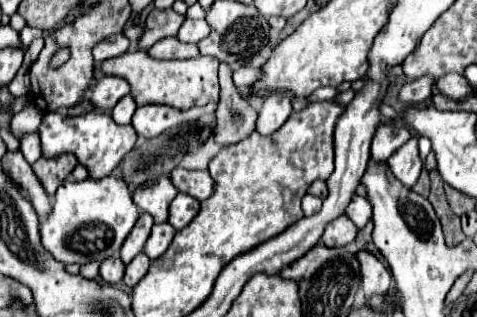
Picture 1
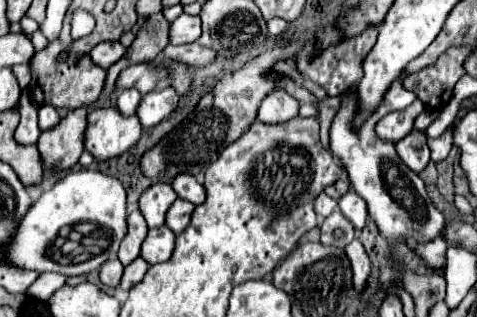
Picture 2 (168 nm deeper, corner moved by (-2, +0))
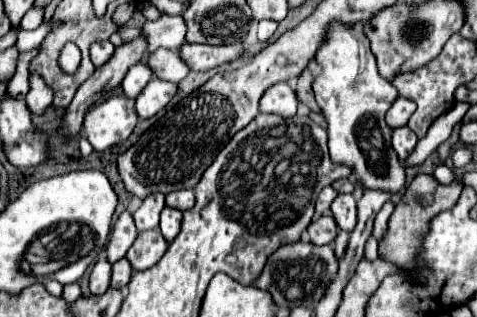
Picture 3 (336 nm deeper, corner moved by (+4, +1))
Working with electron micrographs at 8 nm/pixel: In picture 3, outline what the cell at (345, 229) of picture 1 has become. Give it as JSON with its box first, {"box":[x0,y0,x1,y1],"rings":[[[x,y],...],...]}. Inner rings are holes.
{"box":[309,213,337,245],"rings":[[[325,213],[317,221],[313,221],[309,225],[309,235],[311,235],[311,243],[315,243],[315,245],[333,243],[337,237],[337,223],[333,221],[333,215]]]}

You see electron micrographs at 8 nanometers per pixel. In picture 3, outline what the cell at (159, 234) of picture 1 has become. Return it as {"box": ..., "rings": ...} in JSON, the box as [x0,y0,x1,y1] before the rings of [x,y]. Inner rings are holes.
{"box":[125,229,167,271],"rings":[[[153,229],[153,231],[143,231],[137,235],[125,259],[131,263],[133,271],[145,271],[153,267],[163,257],[165,251],[167,251],[165,237],[161,235],[159,229]]]}

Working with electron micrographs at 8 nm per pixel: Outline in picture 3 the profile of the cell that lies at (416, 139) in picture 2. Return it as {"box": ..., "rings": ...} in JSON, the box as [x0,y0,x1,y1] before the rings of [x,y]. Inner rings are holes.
{"box":[393,125,417,161],"rings":[[[407,125],[393,129],[393,149],[401,161],[409,157],[409,153],[415,149],[415,145],[417,145],[417,135]]]}

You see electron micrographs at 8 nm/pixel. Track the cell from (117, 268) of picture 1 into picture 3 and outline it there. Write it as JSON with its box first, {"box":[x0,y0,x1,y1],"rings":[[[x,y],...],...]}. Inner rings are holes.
{"box":[89,259,111,295],"rings":[[[99,259],[89,277],[89,291],[93,295],[103,295],[109,289],[111,281],[111,263],[107,259]]]}

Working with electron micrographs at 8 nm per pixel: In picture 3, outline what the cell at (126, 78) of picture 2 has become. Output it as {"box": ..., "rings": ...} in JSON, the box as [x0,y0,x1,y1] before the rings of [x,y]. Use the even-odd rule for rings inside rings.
{"box":[149,49,189,83],"rings":[[[157,49],[157,53],[149,55],[149,65],[155,77],[173,83],[181,83],[189,75],[189,65],[171,49]]]}

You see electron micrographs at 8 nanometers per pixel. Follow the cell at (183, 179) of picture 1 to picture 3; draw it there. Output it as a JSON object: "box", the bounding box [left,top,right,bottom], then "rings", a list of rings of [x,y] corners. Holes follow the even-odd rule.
{"box":[167,189,195,211],"rings":[[[181,189],[179,193],[169,193],[167,195],[167,207],[173,207],[173,209],[179,209],[179,211],[187,211],[195,205],[195,193],[191,189]]]}

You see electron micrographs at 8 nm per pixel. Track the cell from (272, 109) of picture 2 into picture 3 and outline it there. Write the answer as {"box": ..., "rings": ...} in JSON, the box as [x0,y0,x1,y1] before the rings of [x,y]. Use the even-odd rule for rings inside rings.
{"box":[261,83,297,117],"rings":[[[277,83],[267,89],[267,93],[261,97],[261,111],[263,113],[275,113],[281,117],[293,117],[297,113],[297,95],[287,83]]]}

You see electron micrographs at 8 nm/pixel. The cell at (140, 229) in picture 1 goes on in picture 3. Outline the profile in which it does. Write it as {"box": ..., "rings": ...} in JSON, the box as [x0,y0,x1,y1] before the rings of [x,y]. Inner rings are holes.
{"box":[107,211,137,263],"rings":[[[123,211],[113,225],[113,233],[107,243],[107,259],[111,263],[115,263],[121,257],[125,257],[125,253],[127,253],[129,245],[133,245],[135,237],[137,237],[137,229],[133,223],[133,217],[129,211]]]}

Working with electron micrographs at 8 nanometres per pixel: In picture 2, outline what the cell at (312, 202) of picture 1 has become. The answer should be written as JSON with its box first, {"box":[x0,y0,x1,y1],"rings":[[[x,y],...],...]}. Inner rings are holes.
{"box":[315,192,337,218],"rings":[[[323,192],[315,198],[315,212],[317,212],[319,218],[327,218],[333,212],[335,206],[337,206],[337,202],[333,198],[329,198],[327,194],[323,194]]]}

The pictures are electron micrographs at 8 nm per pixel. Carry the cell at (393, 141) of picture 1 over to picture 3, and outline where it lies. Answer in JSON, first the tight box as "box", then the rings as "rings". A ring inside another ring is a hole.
{"box":[387,97,417,129],"rings":[[[397,97],[397,101],[393,101],[393,105],[391,105],[389,113],[387,113],[387,125],[391,129],[401,127],[401,125],[407,125],[407,121],[415,113],[415,109],[417,109],[417,105],[411,99]]]}

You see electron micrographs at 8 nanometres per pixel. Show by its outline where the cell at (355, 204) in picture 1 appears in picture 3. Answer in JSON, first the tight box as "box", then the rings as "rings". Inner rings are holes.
{"box":[331,195,357,231],"rings":[[[337,195],[337,199],[331,203],[331,213],[339,229],[351,231],[357,221],[357,201],[353,195]]]}

